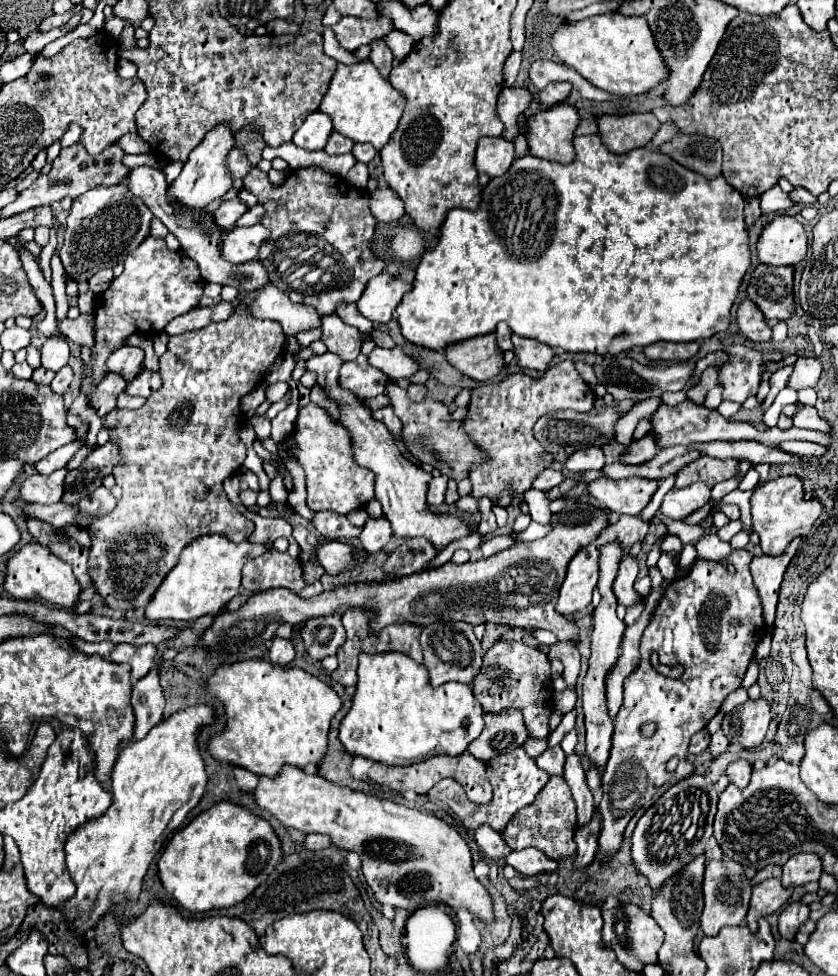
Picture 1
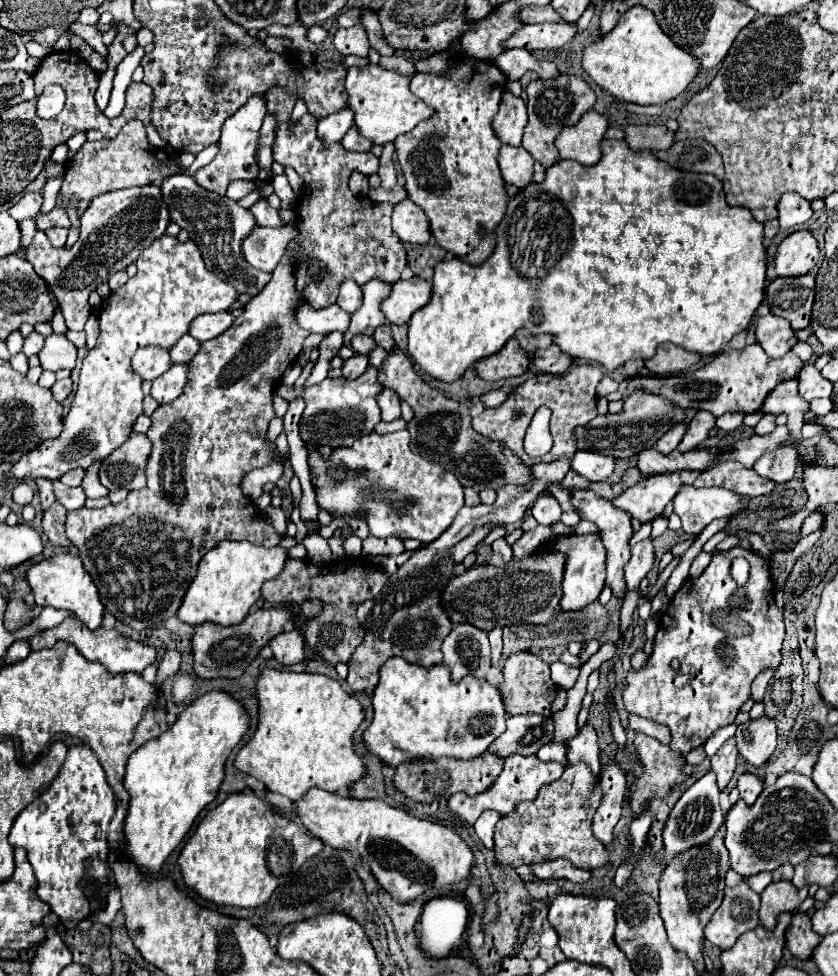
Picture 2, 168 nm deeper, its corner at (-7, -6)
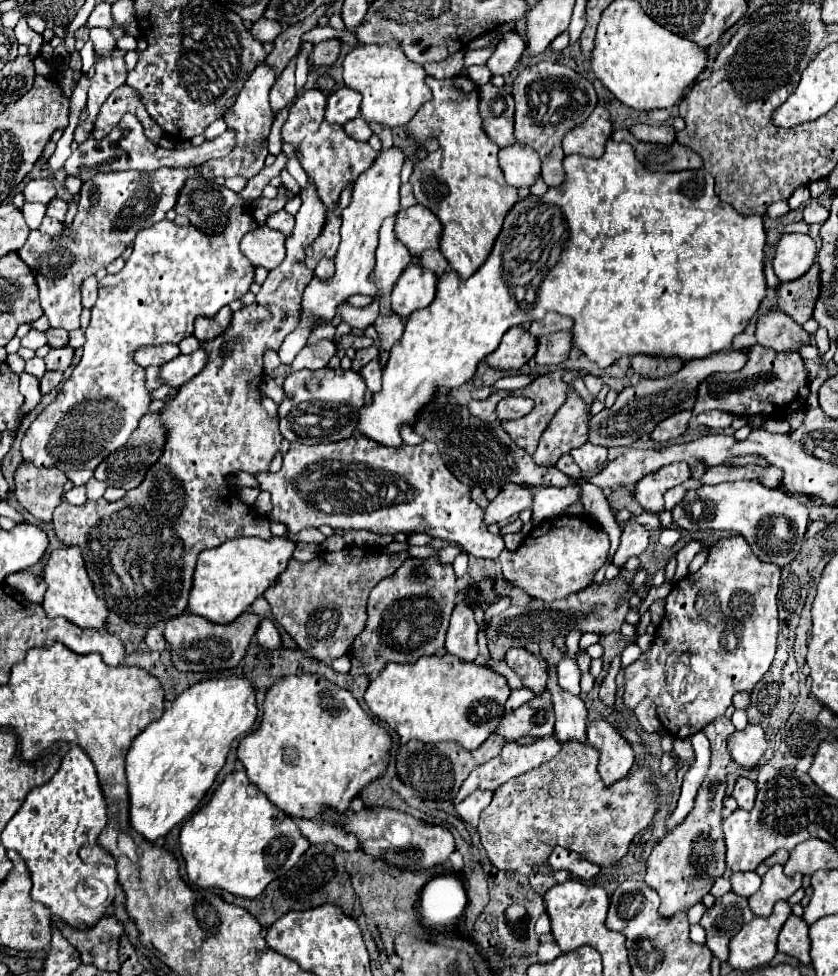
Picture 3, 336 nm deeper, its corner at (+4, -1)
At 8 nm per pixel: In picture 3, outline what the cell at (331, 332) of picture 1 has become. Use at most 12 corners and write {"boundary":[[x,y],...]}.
{"boundary":[[395,216],[379,234],[377,266],[369,280],[375,298],[389,308],[399,274],[411,262],[409,250],[395,238]]}

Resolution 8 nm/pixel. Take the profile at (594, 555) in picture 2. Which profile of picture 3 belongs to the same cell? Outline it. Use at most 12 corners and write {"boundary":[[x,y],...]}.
{"boundary":[[589,516],[539,522],[505,580],[543,602],[593,582],[609,536]]}

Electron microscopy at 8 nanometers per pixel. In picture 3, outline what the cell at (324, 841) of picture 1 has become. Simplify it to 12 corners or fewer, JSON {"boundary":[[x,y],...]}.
{"boundary":[[231,772],[183,824],[193,886],[243,898],[309,848]]}

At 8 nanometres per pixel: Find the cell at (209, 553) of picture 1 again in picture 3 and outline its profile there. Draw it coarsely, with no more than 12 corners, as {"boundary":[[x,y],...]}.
{"boundary":[[235,538],[197,560],[189,612],[229,624],[297,542]]}

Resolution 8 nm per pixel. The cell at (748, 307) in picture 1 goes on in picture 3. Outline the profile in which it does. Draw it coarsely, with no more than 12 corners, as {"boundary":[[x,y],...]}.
{"boundary":[[785,312],[757,320],[757,344],[777,352],[811,344],[811,334]]}

